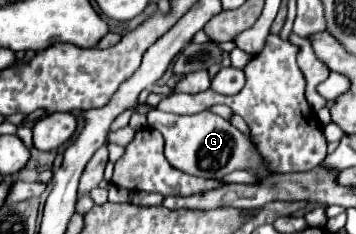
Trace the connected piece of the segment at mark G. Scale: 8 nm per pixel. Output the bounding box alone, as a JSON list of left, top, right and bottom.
[148,110,270,180]

